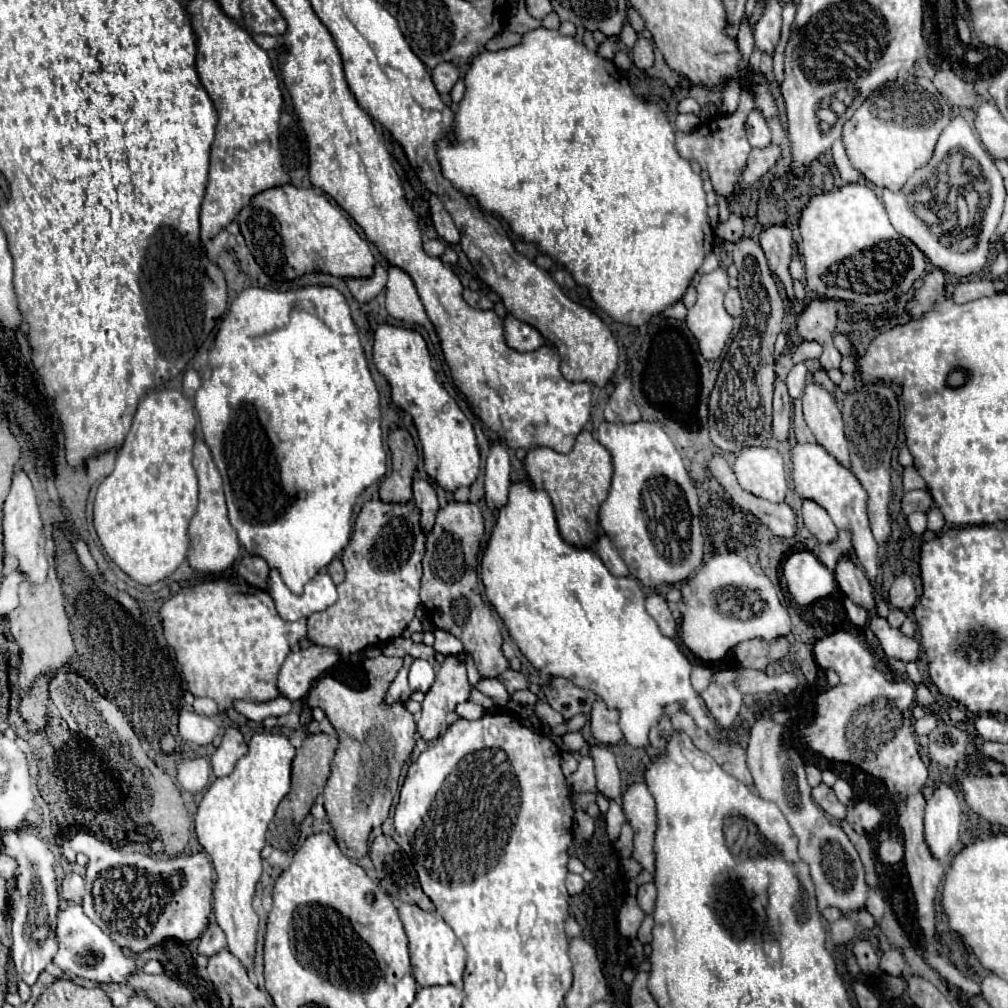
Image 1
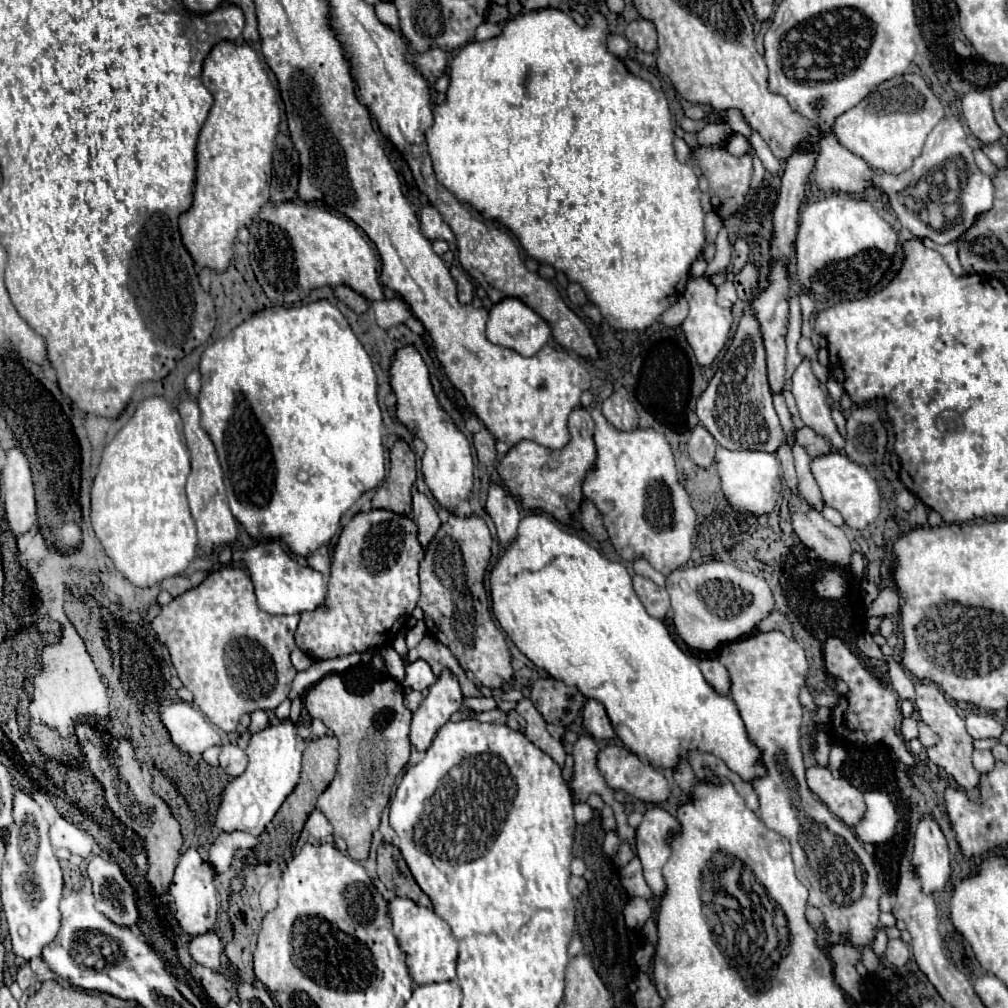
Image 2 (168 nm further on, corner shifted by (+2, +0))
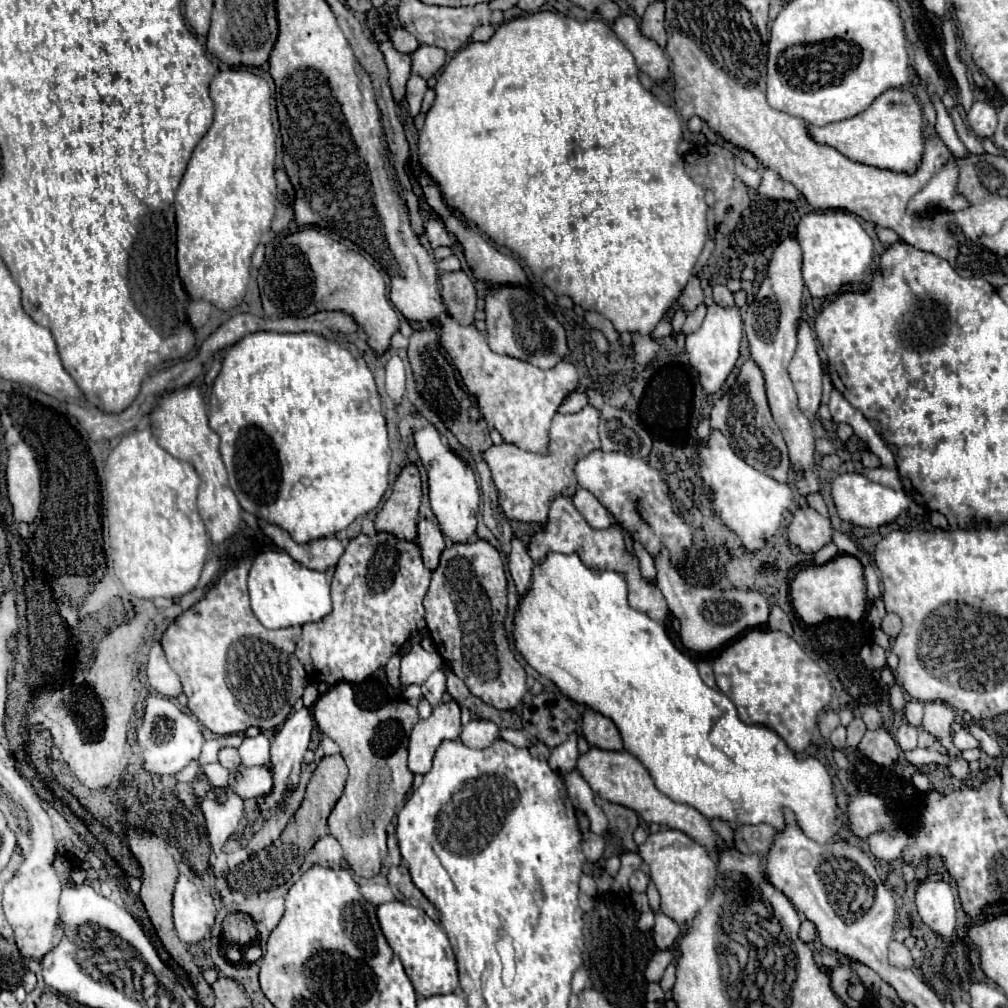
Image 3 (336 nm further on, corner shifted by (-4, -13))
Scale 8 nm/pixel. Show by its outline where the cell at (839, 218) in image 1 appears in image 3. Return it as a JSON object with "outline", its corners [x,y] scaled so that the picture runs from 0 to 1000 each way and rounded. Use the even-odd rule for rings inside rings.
{"outline":[[[838,208],[803,210],[795,214],[789,236],[797,248],[797,280],[809,296],[828,294],[838,284],[850,282],[866,258],[866,238],[854,226],[850,214]]]}

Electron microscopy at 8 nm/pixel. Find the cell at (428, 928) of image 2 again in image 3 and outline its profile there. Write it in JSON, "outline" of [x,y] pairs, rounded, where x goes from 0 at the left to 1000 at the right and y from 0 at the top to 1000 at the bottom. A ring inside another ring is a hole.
{"outline":[[[390,893],[374,899],[374,913],[384,937],[396,948],[414,986],[418,988],[445,986],[455,978],[453,956],[451,956],[445,931],[441,923],[436,917],[432,917],[418,901]]]}

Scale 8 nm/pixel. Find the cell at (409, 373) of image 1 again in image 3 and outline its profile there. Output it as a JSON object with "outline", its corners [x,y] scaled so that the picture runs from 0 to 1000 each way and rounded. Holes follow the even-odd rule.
{"outline":[[[422,417],[420,425],[412,429],[412,442],[424,466],[428,506],[436,518],[439,532],[443,532],[447,538],[463,538],[471,530],[475,508],[475,484],[469,466],[451,448],[447,448],[445,442],[438,438],[436,429],[430,425],[430,421],[424,421]]]}

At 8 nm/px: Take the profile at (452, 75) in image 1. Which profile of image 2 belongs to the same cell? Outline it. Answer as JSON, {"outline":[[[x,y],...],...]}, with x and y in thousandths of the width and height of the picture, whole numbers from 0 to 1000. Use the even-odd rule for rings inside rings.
{"outline":[[[426,49],[418,55],[412,55],[412,64],[416,72],[430,84],[443,68],[443,53],[438,49]]]}

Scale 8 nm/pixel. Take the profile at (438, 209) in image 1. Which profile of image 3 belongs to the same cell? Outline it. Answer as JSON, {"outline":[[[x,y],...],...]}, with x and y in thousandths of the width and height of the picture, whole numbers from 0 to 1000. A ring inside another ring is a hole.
{"outline":[[[426,218],[422,222],[422,234],[426,236],[428,246],[434,246],[434,244],[449,244],[449,240],[445,236],[445,230],[441,228],[439,220],[436,220],[436,218]]]}

